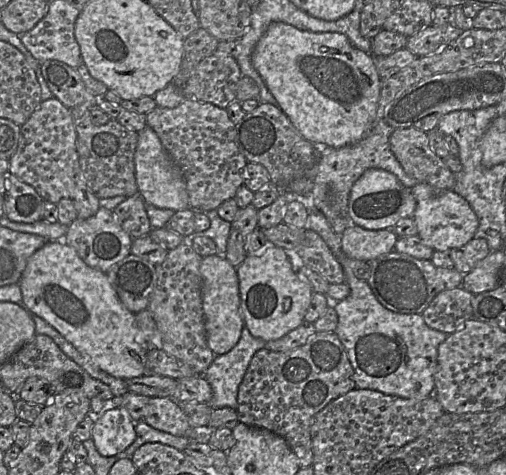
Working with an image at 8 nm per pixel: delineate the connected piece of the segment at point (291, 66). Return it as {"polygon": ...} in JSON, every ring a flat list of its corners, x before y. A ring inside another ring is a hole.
{"polygon":[[273,22,268,26,265,34,257,43,252,54,252,62,254,68,278,102,280,109,287,115,301,136,311,143,325,144,330,147,342,147,361,140,371,130,380,98,381,77,376,68,375,57,356,48,345,34,337,32,310,32,297,29,286,23]]}

